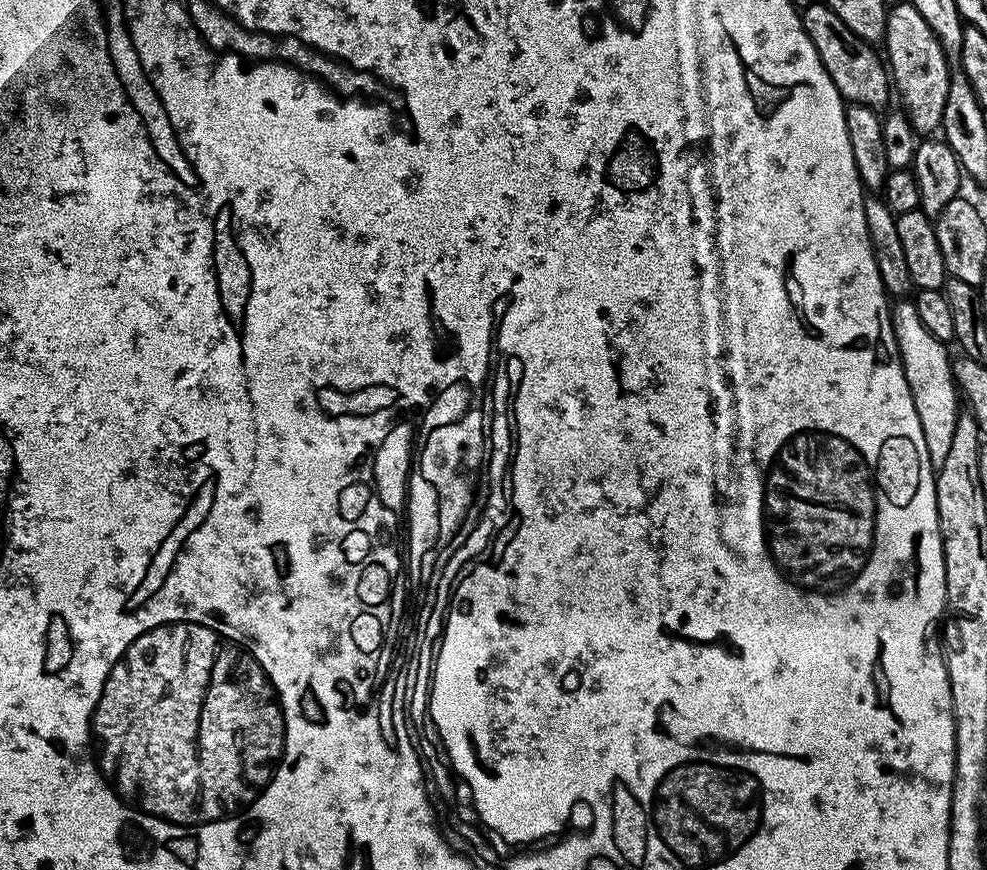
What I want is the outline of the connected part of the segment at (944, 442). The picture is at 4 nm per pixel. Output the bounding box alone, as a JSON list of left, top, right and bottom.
[891,298,962,470]

